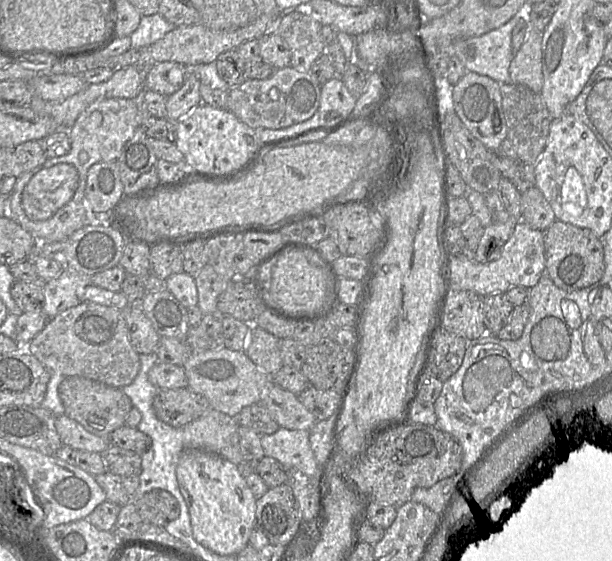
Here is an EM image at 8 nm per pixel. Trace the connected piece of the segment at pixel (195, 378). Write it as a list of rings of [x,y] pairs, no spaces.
[[[228,348],[192,351],[183,368],[188,379],[188,388],[205,397],[211,409],[233,418],[245,407],[261,404],[270,385],[270,376],[260,370],[244,351]]]

